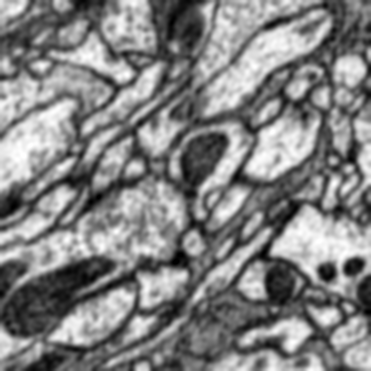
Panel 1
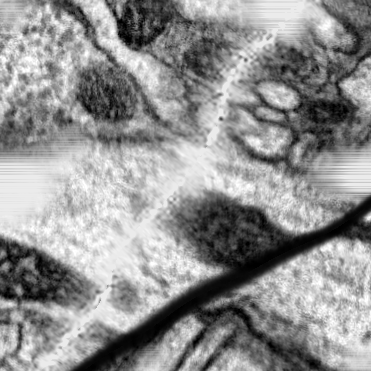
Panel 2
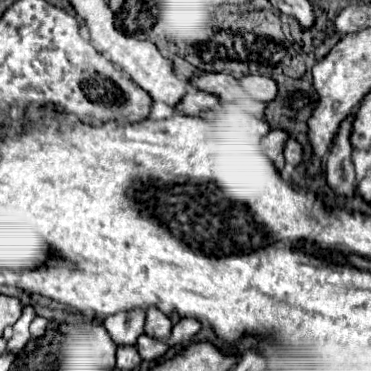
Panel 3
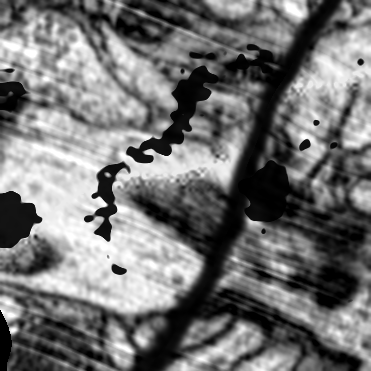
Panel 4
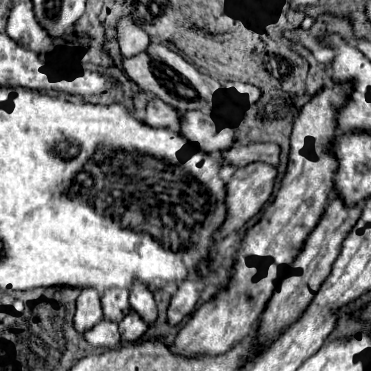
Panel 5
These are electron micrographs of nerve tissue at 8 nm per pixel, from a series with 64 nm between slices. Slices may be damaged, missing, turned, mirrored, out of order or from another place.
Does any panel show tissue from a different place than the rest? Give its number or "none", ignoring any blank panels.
1

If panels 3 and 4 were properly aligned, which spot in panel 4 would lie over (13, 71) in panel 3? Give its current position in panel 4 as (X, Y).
(19, 72)

